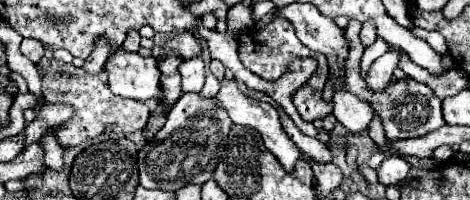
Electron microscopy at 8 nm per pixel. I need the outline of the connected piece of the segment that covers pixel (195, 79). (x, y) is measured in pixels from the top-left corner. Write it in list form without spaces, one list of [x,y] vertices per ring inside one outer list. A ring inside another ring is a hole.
[[[200,55],[180,63],[182,89],[184,91],[200,91],[204,87],[204,61]]]

